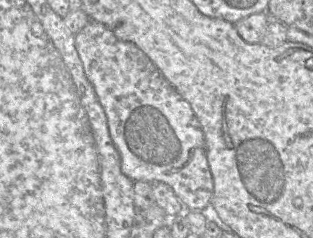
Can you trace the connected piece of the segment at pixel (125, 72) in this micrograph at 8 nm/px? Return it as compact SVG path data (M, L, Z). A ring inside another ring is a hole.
M90 19L75 35L75 47L105 111L111 139L121 158L122 173L134 182L163 182L173 189L187 211L208 210L212 213L214 179L208 162L205 132L189 102L174 89L140 49L119 39L102 23Z

